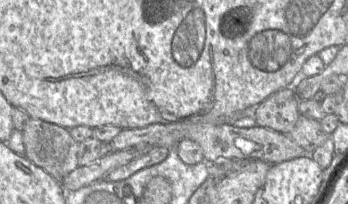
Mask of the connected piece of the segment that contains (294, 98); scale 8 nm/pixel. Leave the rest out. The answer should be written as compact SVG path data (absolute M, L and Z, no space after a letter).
M290 88L273 93L254 108L257 126L288 133L300 116L298 111L300 101L296 92Z

